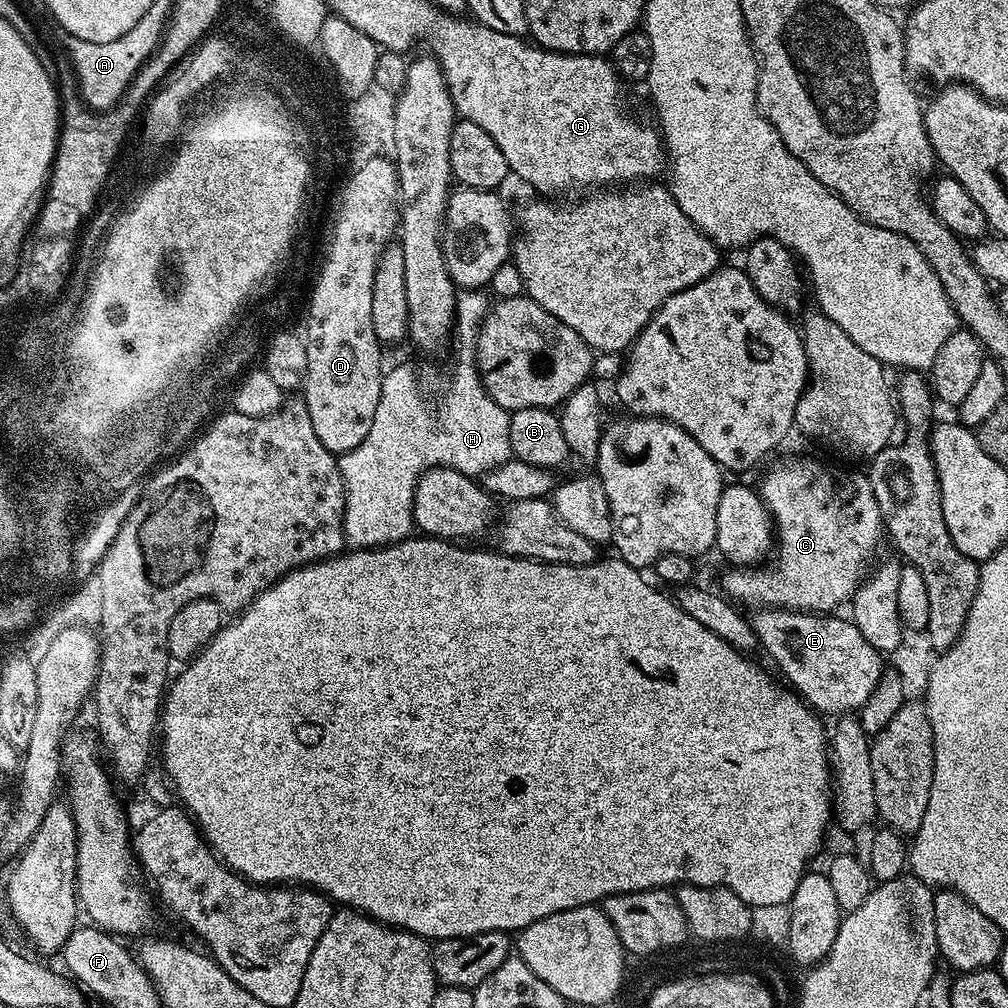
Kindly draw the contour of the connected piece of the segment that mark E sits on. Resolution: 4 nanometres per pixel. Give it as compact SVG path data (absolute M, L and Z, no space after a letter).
M756 608L750 616L753 632L757 636L759 647L764 650L765 654L780 667L780 672L785 676L783 679L802 697L805 704L817 713L825 714L829 712L832 718L839 718L845 714L859 713L859 708L867 702L872 696L872 691L880 684L880 675L884 672L885 657L878 650L874 650L874 646L870 646L870 642L866 642L866 638L862 638L862 633L858 631L858 626L854 626L851 619L840 617L840 614L817 614L814 612L798 612L791 608Z

